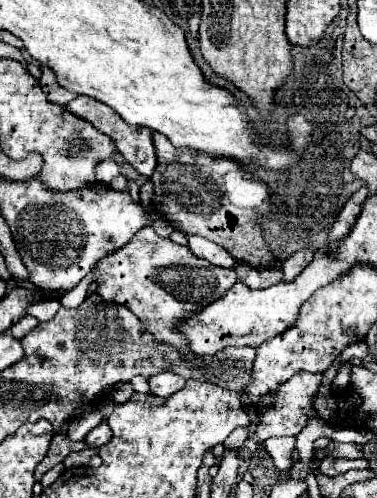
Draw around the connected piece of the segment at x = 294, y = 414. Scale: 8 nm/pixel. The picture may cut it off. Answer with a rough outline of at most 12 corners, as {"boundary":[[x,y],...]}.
{"boundary":[[300,372],[266,396],[254,440],[298,436],[322,374]]}

